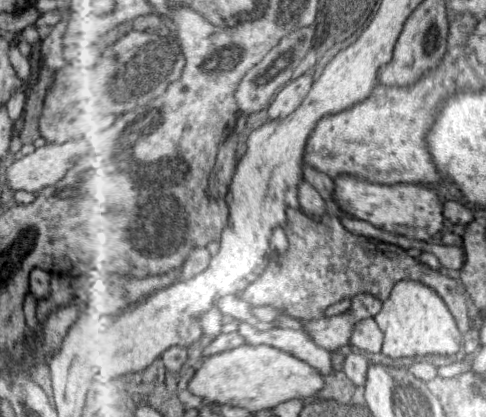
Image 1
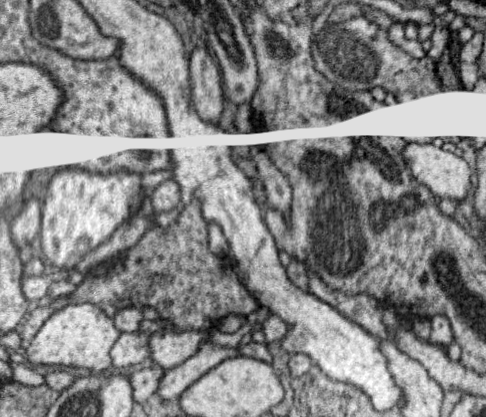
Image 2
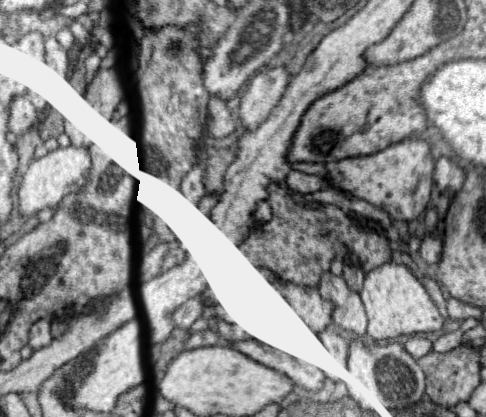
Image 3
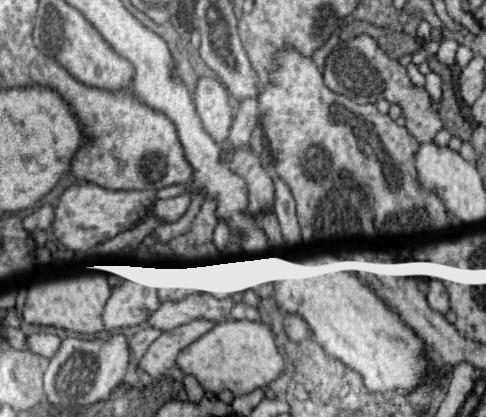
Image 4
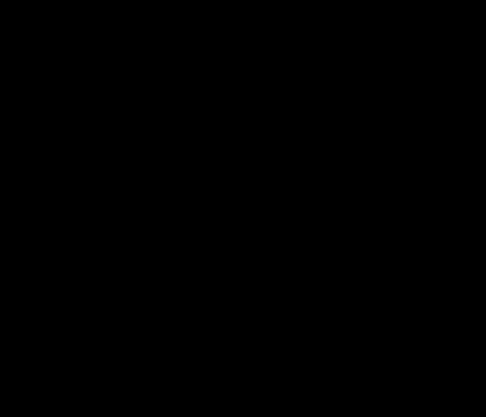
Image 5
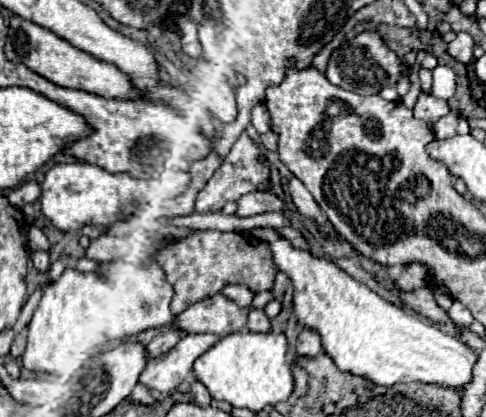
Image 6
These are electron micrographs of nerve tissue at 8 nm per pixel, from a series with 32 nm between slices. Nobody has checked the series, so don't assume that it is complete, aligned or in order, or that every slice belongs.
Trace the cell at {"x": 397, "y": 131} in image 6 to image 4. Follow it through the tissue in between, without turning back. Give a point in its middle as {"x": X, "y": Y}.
{"x": 355, "y": 177}

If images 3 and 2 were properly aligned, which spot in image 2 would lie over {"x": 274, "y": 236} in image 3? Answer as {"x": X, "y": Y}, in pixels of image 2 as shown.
{"x": 212, "y": 277}

